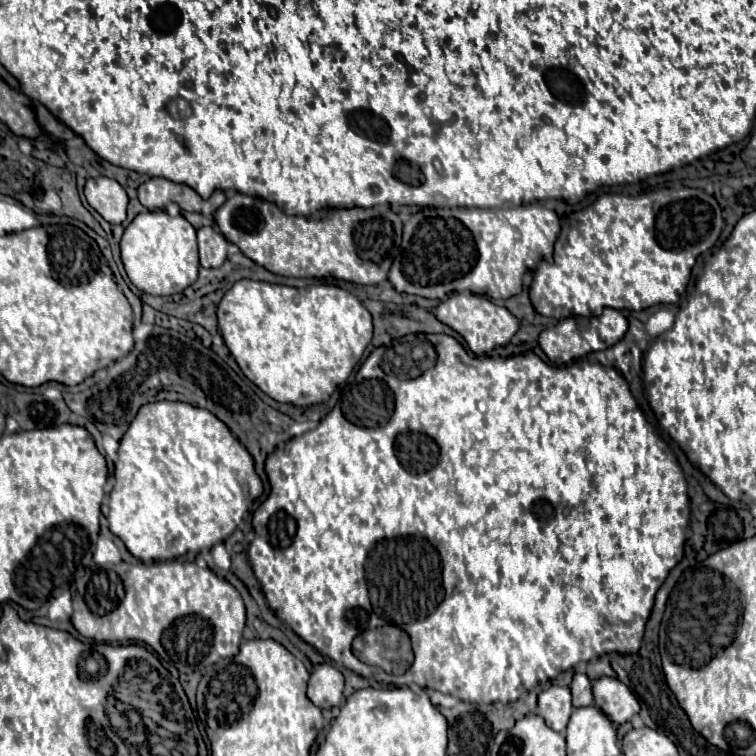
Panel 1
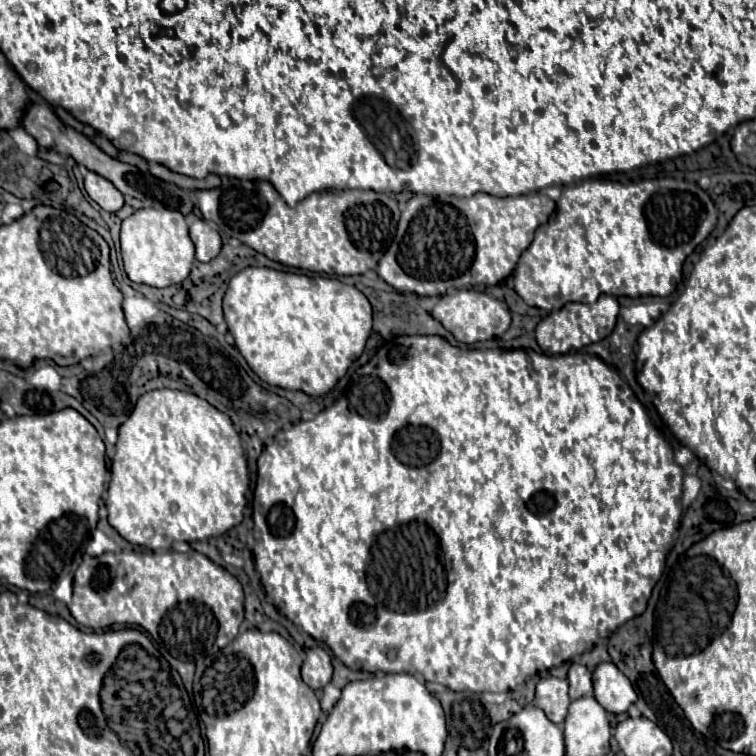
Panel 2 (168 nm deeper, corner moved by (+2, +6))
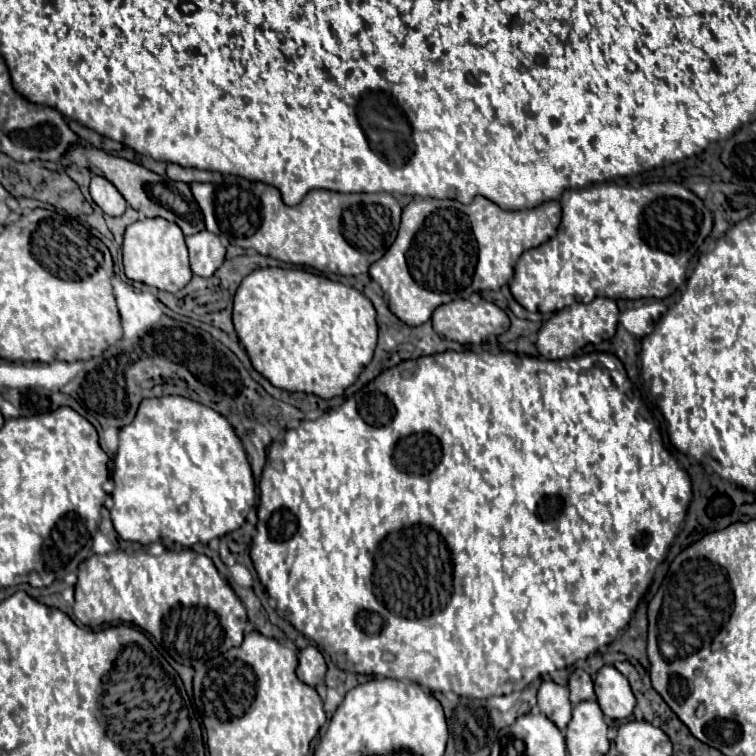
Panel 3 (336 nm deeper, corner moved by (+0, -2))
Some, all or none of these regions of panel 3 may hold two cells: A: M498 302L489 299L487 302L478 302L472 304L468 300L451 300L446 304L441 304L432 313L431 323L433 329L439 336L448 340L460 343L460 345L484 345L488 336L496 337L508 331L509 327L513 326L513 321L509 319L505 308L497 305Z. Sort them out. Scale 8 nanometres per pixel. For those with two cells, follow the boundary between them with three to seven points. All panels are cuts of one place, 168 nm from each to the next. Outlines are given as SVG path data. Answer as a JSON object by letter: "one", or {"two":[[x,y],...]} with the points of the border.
{"A":"one"}

